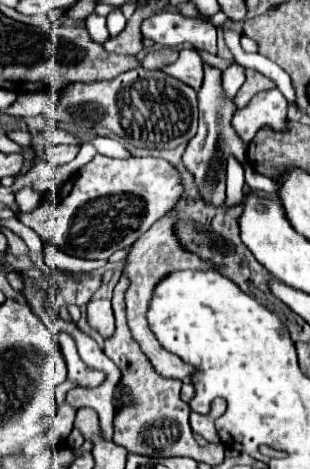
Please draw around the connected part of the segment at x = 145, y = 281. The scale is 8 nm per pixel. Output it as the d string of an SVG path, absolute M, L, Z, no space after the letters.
M168 212L166 216L162 216L152 228L150 232L142 234L134 246L130 248L130 254L126 258L126 266L124 266L124 274L130 280L130 286L124 294L126 300L126 318L128 318L128 326L130 332L134 336L134 340L138 342L140 350L148 356L148 360L154 364L154 370L164 376L164 378L188 378L188 368L186 364L182 364L182 360L178 360L174 354L166 352L158 340L154 340L154 334L150 332L148 324L146 324L146 308L150 304L150 296L154 292L154 284L158 284L158 280L162 280L162 276L166 276L166 272L174 272L174 270L184 270L184 268L198 268L198 270L212 270L212 264L206 264L202 260L198 260L192 252L186 252L180 248L176 236L174 236L174 214Z

